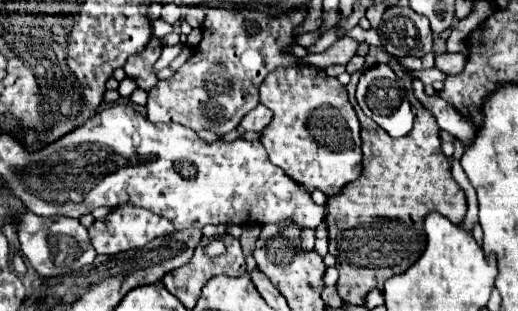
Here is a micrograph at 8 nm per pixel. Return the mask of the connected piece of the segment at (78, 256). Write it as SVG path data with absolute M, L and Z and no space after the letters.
M26 212L22 214L22 224L18 224L18 238L20 248L32 268L46 278L80 270L82 266L92 264L92 260L96 258L96 250L90 244L88 230L80 224L80 220L74 218L42 218L34 212Z

